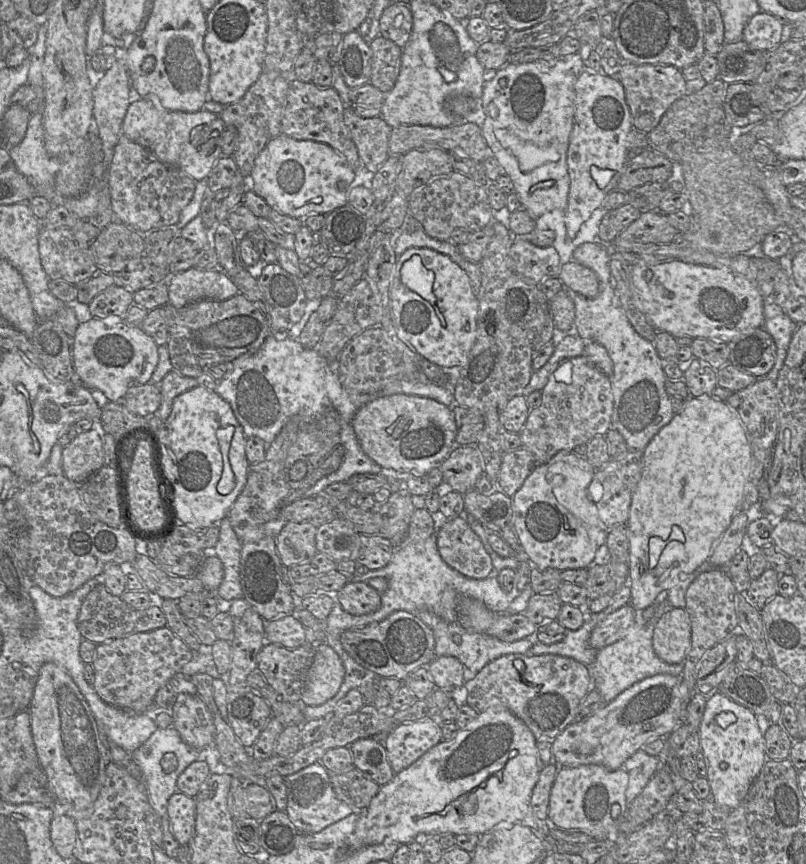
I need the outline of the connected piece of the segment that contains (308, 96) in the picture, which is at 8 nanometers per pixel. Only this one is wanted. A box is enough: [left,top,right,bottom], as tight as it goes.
[281,79,375,189]

